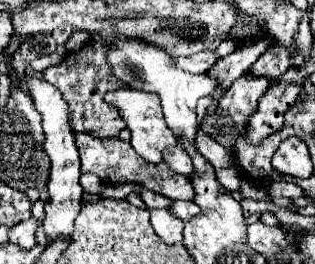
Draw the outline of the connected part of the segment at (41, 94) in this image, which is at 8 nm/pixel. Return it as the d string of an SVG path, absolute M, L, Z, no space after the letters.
M25 76L21 82L21 88L25 88L27 94L33 96L37 110L41 112L43 118L43 132L45 132L45 152L51 158L51 170L49 170L49 182L47 182L47 192L49 200L45 202L45 220L43 220L43 230L45 234L55 242L57 238L71 238L75 226L75 218L79 216L81 204L83 204L83 188L79 184L81 176L81 162L77 154L77 146L73 142L73 130L69 126L69 114L65 110L65 100L61 98L61 92L57 92L49 82L43 78L35 76Z

